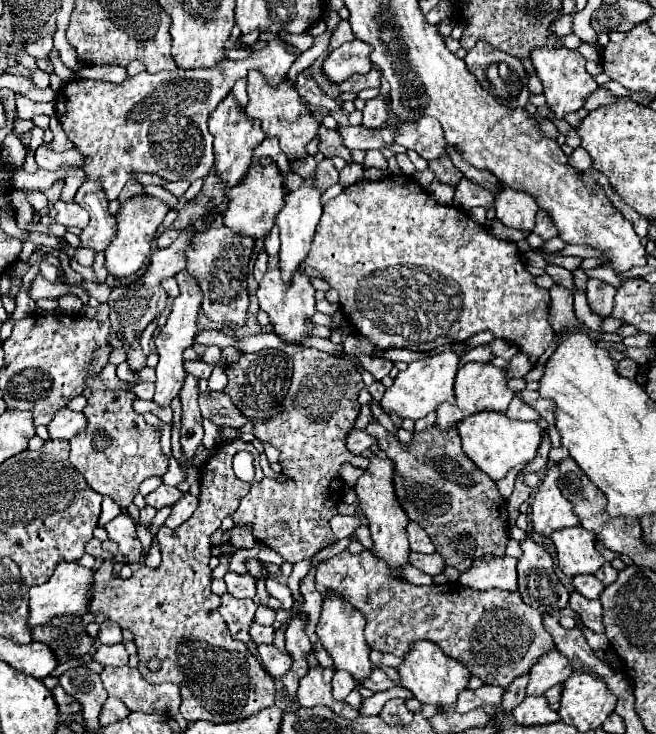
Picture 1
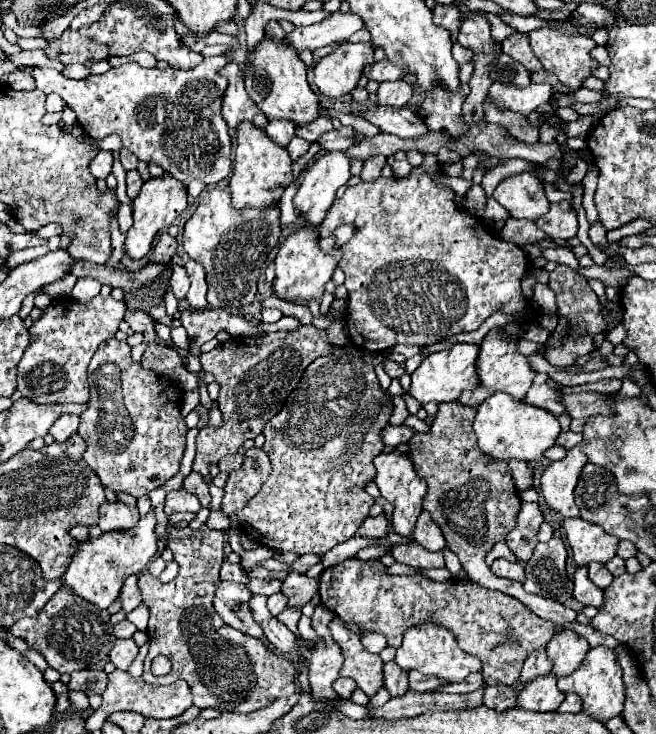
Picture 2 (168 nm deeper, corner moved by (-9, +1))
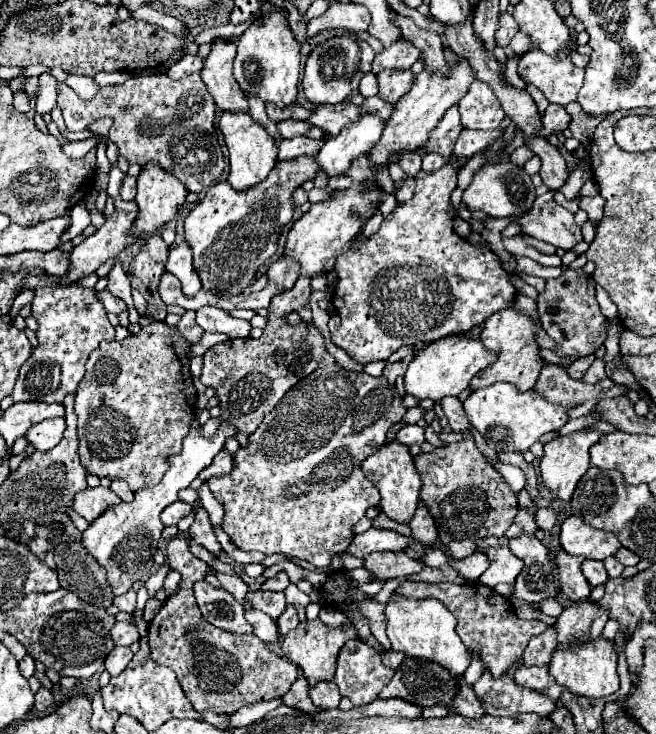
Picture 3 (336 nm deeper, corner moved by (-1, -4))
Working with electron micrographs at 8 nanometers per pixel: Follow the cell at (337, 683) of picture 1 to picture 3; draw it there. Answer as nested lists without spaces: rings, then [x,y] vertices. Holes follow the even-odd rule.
[[[318,682],[314,686],[308,688],[308,696],[312,700],[314,706],[318,708],[324,708],[324,710],[330,710],[330,708],[338,708],[342,696],[340,696],[340,690],[334,682]]]

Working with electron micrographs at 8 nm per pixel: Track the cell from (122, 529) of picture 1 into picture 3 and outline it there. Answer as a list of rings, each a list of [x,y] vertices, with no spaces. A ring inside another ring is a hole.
[[[96,486],[96,488],[86,488],[84,492],[76,494],[72,500],[72,508],[82,518],[92,522],[92,518],[100,516],[100,510],[104,510],[104,506],[116,506],[116,502],[120,502],[120,498],[110,488]]]

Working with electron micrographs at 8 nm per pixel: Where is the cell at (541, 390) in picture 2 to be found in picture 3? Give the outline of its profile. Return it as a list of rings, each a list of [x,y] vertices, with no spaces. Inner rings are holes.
[[[556,364],[542,368],[534,390],[540,390],[540,394],[544,394],[544,398],[548,398],[550,402],[562,404],[582,404],[596,398],[606,398],[606,390],[600,388],[600,384],[576,382],[562,366]]]

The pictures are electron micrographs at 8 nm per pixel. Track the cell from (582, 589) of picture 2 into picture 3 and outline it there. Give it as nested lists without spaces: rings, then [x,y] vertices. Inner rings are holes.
[[[564,550],[556,552],[556,566],[558,566],[558,582],[562,592],[570,600],[584,600],[590,596],[590,584],[580,570],[582,558],[570,556]]]

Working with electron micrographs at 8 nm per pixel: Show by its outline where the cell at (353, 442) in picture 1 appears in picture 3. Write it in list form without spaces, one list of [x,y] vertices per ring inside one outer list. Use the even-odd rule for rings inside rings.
[[[404,426],[398,434],[396,434],[396,440],[398,442],[402,442],[402,444],[406,444],[406,446],[412,446],[412,444],[422,444],[426,438],[424,438],[424,428],[420,428],[420,426]]]

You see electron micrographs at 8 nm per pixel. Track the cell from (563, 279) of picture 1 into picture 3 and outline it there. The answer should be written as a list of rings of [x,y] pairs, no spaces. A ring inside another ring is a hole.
[[[566,268],[560,278],[546,280],[546,290],[538,296],[538,314],[542,328],[558,344],[558,356],[588,356],[606,342],[606,318],[596,302],[596,282],[584,270]]]

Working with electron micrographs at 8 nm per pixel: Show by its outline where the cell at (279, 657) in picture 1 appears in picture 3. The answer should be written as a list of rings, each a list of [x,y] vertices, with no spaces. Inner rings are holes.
[[[246,610],[244,614],[246,614],[246,620],[254,626],[254,634],[260,640],[264,640],[266,644],[278,640],[278,626],[268,614],[264,614],[260,610]]]

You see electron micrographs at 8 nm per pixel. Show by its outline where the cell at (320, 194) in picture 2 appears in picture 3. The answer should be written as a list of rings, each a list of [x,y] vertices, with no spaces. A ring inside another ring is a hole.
[[[380,96],[364,98],[364,102],[362,102],[362,106],[360,106],[360,118],[358,118],[356,122],[344,126],[344,130],[342,130],[338,136],[328,138],[328,140],[324,142],[324,146],[320,148],[318,156],[316,156],[320,168],[328,174],[328,178],[334,178],[334,176],[344,174],[344,172],[350,168],[350,162],[352,162],[354,158],[358,158],[358,156],[362,156],[364,152],[368,152],[368,148],[374,146],[374,144],[380,140],[380,136],[382,136],[382,132],[384,132],[384,126],[386,126],[386,122],[388,122],[388,118],[392,116],[392,112],[394,112],[394,104],[392,104],[392,102],[386,102],[386,100],[382,100]]]

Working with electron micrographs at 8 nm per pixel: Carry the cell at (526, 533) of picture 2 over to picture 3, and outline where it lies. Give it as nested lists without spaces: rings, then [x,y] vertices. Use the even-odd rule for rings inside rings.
[[[540,508],[538,514],[536,514],[536,524],[538,524],[544,532],[552,530],[554,524],[556,524],[556,512],[550,510],[550,508]]]

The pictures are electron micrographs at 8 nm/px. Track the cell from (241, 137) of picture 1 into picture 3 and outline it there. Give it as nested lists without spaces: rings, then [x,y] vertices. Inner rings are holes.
[[[214,38],[212,52],[204,60],[202,80],[212,94],[216,106],[224,112],[248,112],[246,94],[240,90],[232,74],[232,64],[236,56],[236,44],[230,40]]]

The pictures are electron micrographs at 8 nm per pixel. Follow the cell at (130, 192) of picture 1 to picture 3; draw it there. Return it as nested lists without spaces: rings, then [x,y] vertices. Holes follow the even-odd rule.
[[[124,176],[124,182],[122,182],[122,186],[120,186],[120,196],[124,198],[124,200],[134,200],[134,194],[136,194],[136,178],[132,178],[132,176]]]

